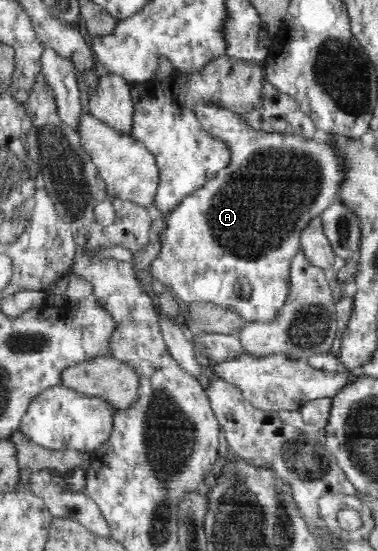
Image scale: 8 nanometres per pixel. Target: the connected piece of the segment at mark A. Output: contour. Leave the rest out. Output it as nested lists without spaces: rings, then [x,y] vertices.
[[[198,101],[194,104],[193,110],[198,123],[202,126],[205,133],[222,141],[230,148],[232,159],[230,159],[230,165],[226,169],[222,169],[221,172],[218,172],[216,176],[202,185],[200,189],[197,189],[196,192],[186,197],[184,201],[181,201],[181,204],[176,209],[172,209],[166,214],[166,218],[168,218],[168,231],[162,235],[162,245],[160,245],[162,251],[152,261],[150,273],[154,279],[171,287],[171,290],[185,302],[228,306],[238,312],[247,322],[260,321],[262,323],[272,323],[272,321],[278,319],[278,315],[280,315],[280,311],[290,295],[290,263],[292,263],[295,253],[300,249],[299,237],[302,230],[308,225],[310,219],[321,215],[332,202],[338,200],[337,189],[342,177],[341,165],[339,165],[341,161],[339,161],[339,157],[337,157],[333,147],[323,142],[321,135],[315,141],[306,141],[298,136],[283,137],[278,134],[254,131],[243,124],[239,114],[230,110],[230,108],[224,108],[220,103]]]

